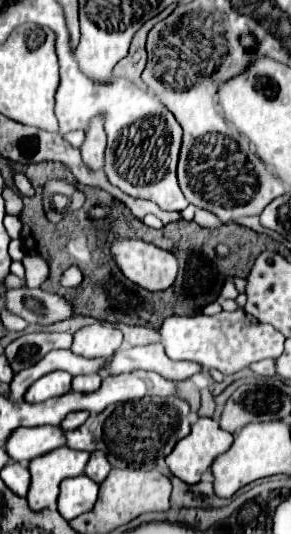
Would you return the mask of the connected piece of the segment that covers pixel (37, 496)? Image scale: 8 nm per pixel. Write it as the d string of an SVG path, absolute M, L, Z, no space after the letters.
M61 446L57 450L51 450L43 456L33 458L29 462L31 484L25 496L29 502L29 508L55 510L61 480L71 476L81 476L87 460L89 460L89 452L71 450L67 446Z

